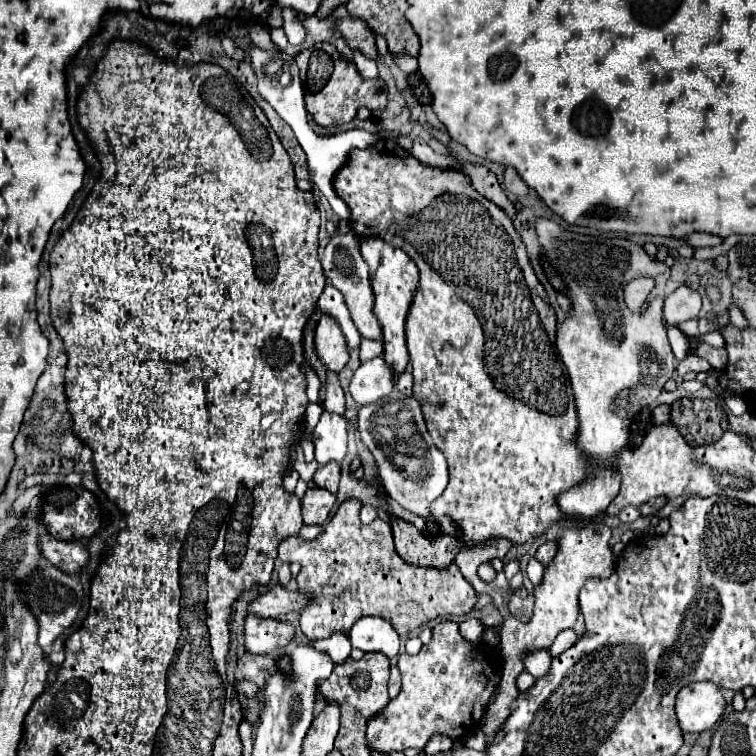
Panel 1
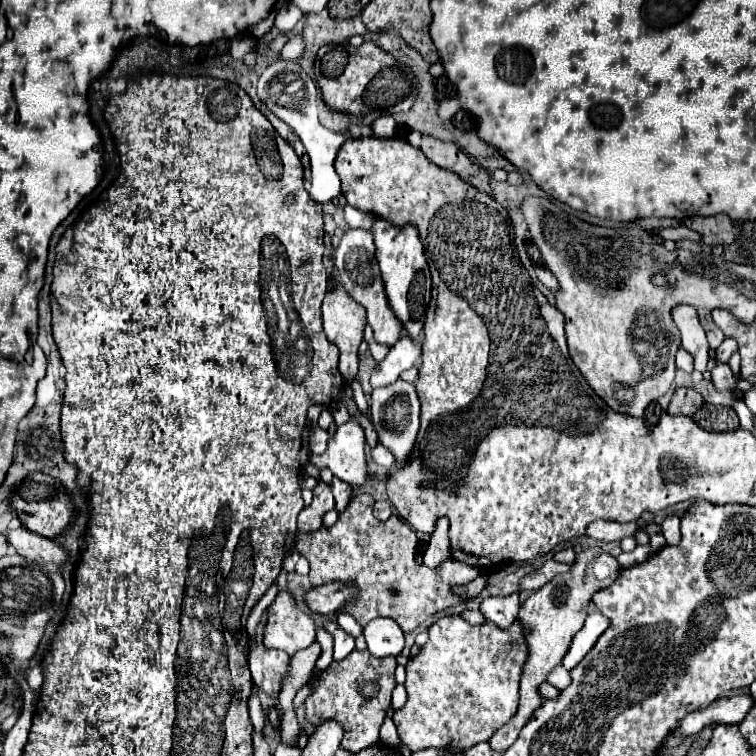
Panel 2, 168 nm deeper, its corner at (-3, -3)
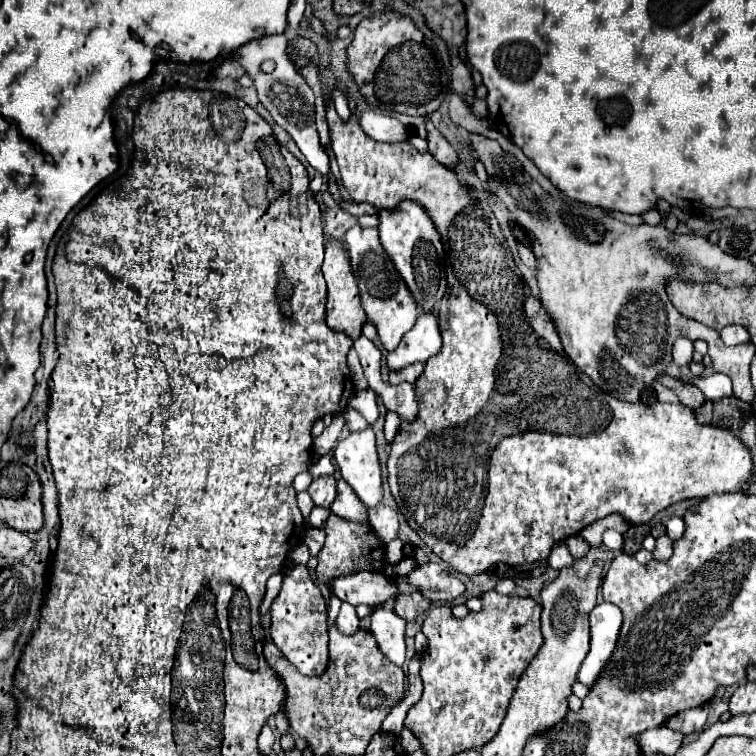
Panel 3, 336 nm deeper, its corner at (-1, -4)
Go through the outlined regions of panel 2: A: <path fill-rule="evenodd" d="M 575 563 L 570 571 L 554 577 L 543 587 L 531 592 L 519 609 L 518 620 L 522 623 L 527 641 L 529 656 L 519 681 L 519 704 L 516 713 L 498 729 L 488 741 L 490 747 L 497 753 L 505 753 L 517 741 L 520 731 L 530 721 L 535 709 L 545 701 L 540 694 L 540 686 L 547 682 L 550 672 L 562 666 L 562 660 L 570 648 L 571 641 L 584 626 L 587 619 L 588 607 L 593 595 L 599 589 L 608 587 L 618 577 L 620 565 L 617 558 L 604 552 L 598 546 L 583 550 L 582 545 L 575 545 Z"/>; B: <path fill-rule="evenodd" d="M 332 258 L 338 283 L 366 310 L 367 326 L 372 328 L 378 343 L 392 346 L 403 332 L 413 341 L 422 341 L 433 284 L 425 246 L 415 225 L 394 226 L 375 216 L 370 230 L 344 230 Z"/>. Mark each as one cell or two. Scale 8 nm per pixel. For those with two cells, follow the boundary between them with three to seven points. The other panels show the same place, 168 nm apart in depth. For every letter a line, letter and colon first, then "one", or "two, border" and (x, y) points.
A: one
B: two, border (369, 230), (374, 242), (374, 255), (382, 277), (386, 300), (402, 323), (404, 331)

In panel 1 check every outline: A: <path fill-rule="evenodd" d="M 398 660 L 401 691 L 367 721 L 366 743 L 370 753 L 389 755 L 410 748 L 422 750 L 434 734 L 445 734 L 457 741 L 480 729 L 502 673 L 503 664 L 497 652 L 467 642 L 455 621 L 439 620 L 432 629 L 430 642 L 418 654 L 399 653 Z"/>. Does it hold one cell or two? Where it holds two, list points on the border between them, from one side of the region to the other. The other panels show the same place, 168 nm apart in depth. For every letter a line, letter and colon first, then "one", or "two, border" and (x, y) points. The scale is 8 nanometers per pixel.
A: one

